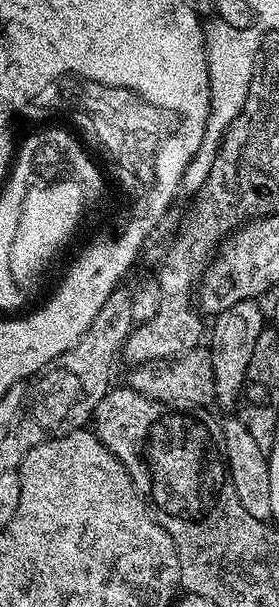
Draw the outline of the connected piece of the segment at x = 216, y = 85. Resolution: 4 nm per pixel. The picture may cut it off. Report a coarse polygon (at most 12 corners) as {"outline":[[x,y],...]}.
{"outline":[[206,23],[211,111],[181,179],[198,194],[253,79],[261,34]]}

